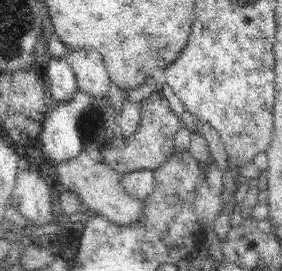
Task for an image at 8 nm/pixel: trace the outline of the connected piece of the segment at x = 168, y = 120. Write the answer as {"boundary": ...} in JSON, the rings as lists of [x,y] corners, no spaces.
{"boundary":[[[162,92],[153,93],[140,104],[140,125],[138,130],[128,137],[115,137],[109,140],[100,150],[100,156],[107,166],[110,166],[122,176],[139,169],[155,171],[174,154],[175,135],[181,125],[180,118],[171,110]]]}

